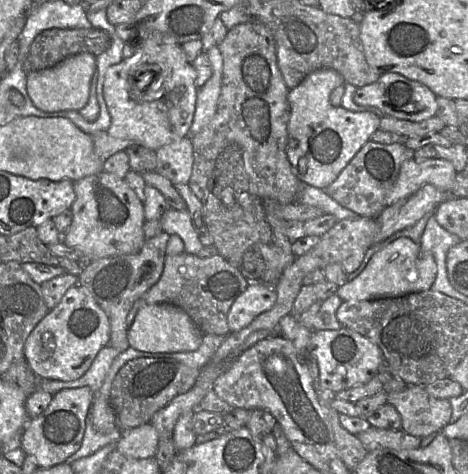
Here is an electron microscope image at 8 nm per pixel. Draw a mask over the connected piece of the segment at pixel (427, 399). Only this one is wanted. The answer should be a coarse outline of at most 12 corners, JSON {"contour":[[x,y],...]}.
{"contour":[[426,385],[388,393],[402,430],[425,438],[449,423],[449,399]]}

